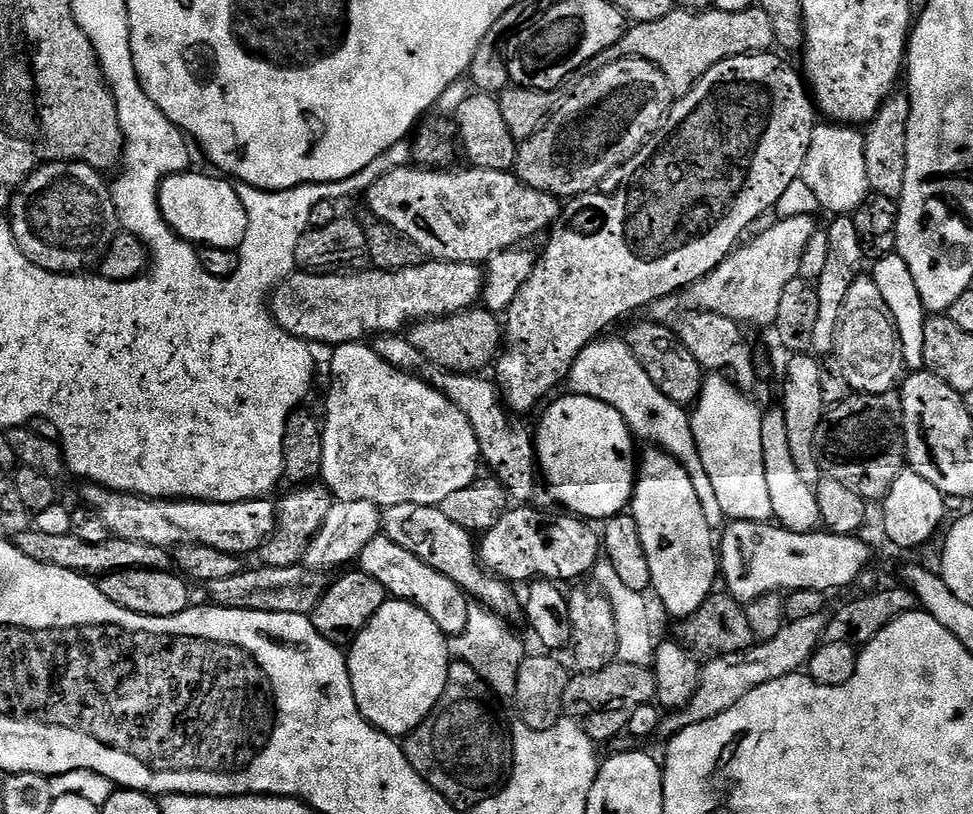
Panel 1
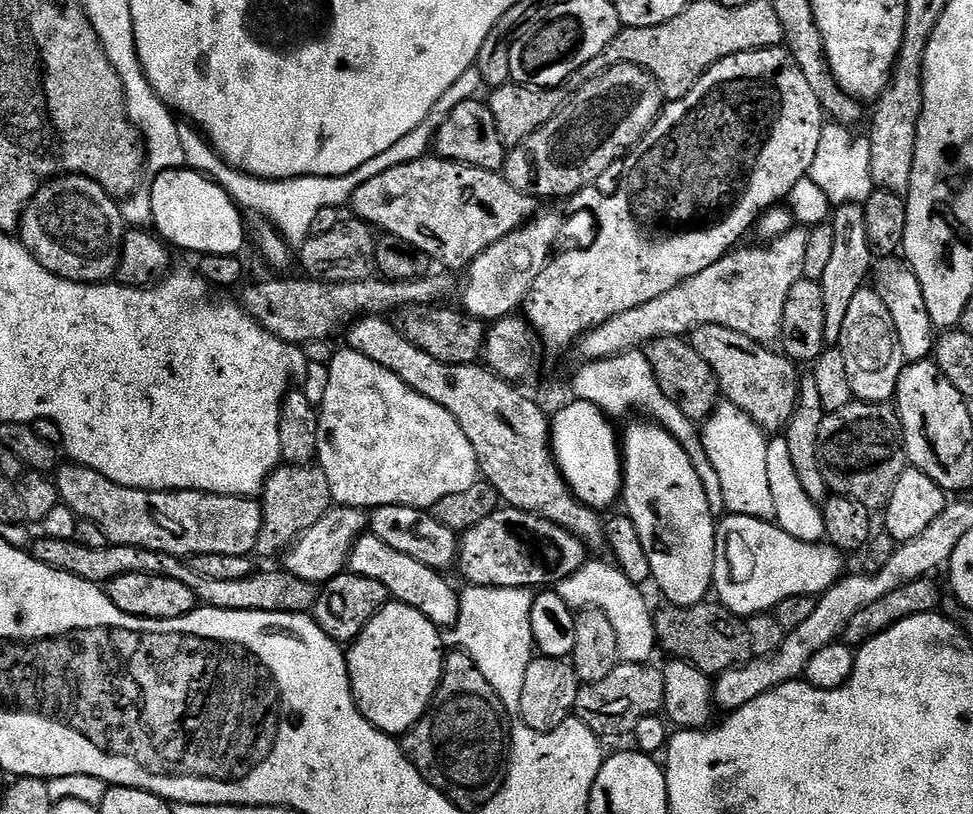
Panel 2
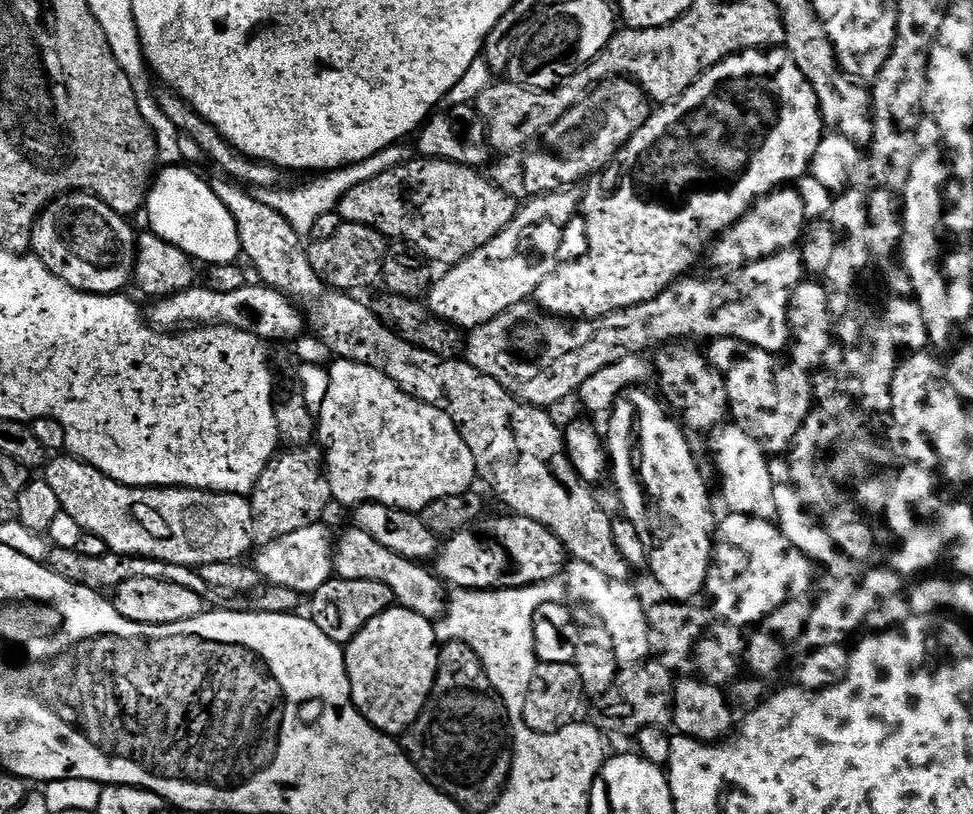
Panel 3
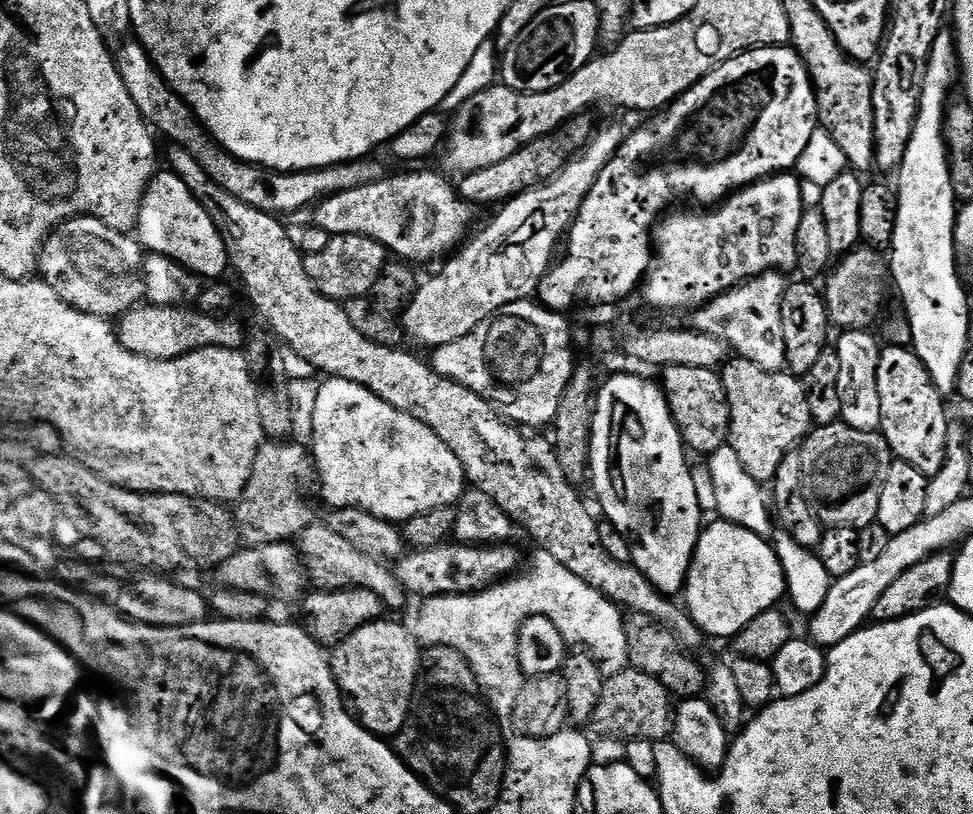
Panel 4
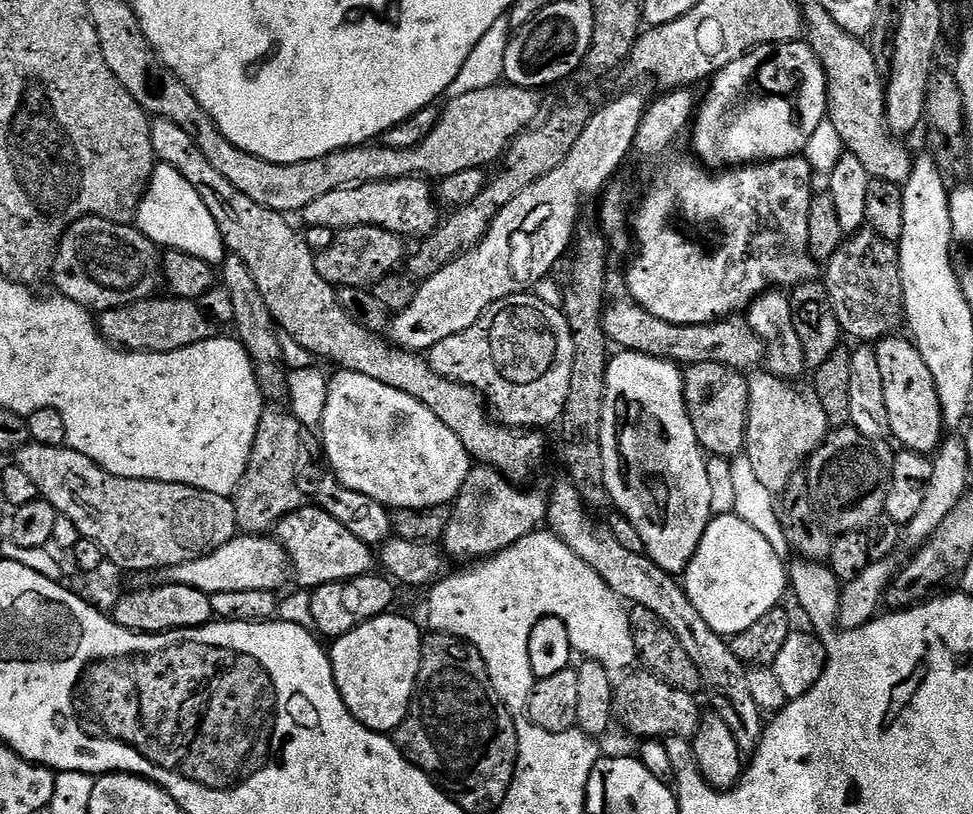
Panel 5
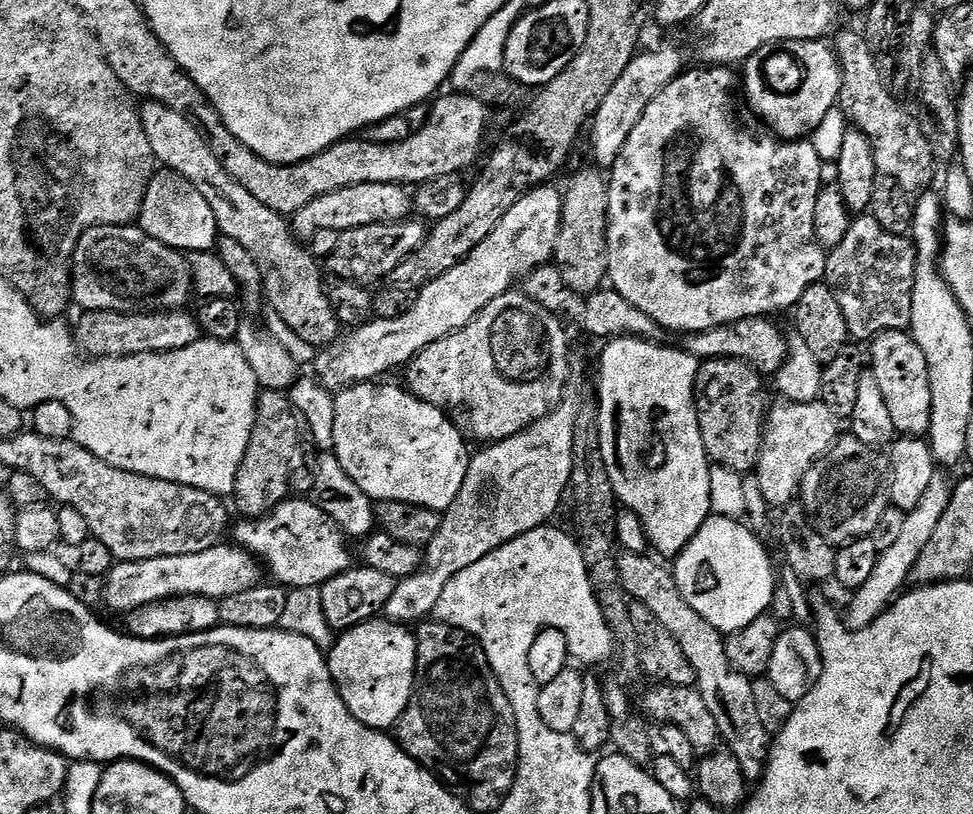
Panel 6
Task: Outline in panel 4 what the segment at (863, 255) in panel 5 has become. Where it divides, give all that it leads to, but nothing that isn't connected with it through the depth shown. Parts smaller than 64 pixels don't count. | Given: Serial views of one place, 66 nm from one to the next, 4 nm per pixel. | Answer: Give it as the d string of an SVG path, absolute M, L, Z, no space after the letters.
M857 246L851 252L843 253L839 257L840 265L838 260L831 269L824 301L828 304L831 323L835 327L837 324L837 329L864 330L879 318L888 300L888 284L890 288L890 260L880 252L883 251L876 246Z

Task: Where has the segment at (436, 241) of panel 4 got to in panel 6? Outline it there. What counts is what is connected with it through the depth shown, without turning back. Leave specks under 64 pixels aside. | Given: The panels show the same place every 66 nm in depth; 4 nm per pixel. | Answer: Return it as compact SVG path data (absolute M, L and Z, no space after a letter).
M366 182L362 186L346 186L346 190L334 190L334 194L322 194L322 198L314 198L310 206L298 210L291 217L290 227L301 241L308 242L318 230L331 229L342 233L358 226L407 220L413 212L414 196L405 185Z

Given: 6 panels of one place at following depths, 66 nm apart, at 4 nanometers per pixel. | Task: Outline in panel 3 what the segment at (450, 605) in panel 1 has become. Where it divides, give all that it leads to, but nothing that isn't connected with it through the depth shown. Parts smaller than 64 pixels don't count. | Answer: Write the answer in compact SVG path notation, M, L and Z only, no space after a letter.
M350 526L341 536L339 533L332 554L332 570L339 579L382 582L382 586L390 586L393 599L399 607L436 620L443 616L444 609L447 607L446 588L443 581L431 569L426 570L424 567L426 566L417 561L388 550L366 530L357 526Z

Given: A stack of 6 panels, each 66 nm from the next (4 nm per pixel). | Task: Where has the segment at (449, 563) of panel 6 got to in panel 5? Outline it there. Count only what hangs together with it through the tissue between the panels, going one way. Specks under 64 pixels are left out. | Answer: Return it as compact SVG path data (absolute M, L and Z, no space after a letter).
M473 467L460 495L451 505L452 517L442 537L442 547L449 557L487 558L514 546L545 523L548 500L540 492L523 492L497 468Z

